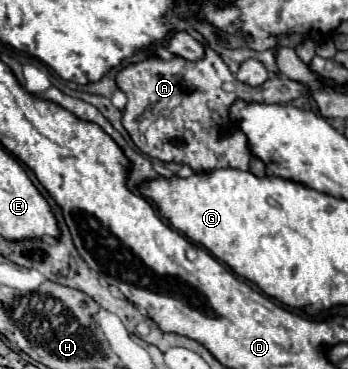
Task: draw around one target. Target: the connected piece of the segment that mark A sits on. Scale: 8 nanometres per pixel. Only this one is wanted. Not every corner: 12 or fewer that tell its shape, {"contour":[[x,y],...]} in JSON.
{"contour":[[206,44],[194,62],[116,74],[122,124],[150,158],[266,176],[230,106],[286,104],[304,84],[250,88]]}

